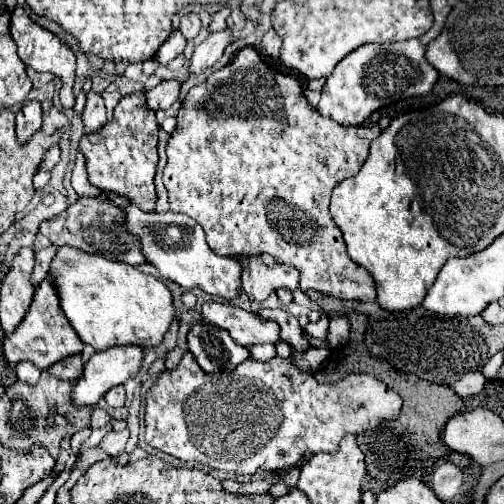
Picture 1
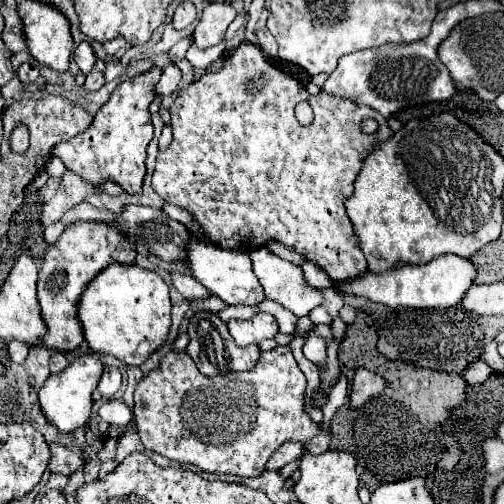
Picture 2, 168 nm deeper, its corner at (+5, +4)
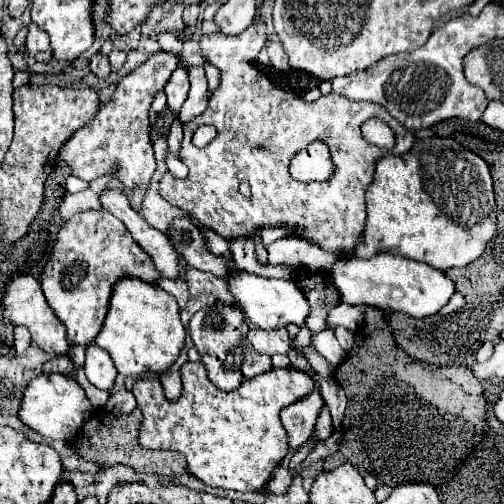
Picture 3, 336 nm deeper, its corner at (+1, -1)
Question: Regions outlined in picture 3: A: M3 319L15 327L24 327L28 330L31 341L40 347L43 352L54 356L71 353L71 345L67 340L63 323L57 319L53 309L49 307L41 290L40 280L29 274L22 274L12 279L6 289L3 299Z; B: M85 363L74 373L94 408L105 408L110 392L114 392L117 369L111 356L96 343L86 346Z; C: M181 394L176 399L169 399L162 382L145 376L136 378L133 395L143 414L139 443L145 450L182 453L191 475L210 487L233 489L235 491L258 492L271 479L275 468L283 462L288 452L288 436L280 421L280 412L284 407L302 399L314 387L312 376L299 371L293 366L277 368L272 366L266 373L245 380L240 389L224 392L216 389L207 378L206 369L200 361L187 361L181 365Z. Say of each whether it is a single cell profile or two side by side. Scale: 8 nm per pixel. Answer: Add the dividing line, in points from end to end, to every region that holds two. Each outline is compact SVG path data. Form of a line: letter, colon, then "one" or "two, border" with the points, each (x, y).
A: one
B: two, border (82, 367), (86, 377), (95, 386), (109, 392)
C: one

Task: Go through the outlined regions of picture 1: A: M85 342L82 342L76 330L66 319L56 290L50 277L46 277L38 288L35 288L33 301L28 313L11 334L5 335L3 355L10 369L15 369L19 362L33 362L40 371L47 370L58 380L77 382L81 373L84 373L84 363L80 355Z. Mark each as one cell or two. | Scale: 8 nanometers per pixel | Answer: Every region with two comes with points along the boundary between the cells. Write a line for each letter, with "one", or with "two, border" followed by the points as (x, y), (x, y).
A: two, border (79, 354), (73, 353), (59, 359), (46, 369)

